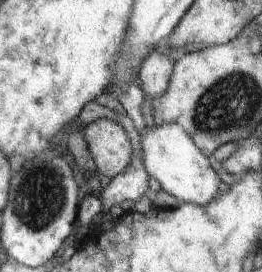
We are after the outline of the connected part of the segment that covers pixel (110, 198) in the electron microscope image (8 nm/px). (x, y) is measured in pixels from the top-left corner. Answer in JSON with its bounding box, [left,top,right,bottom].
[101,150,150,214]

